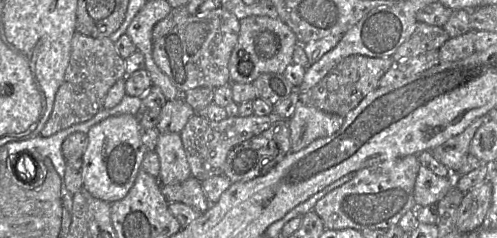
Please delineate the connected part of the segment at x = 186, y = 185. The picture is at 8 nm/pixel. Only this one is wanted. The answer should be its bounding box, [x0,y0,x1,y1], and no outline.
[161,176,209,213]

